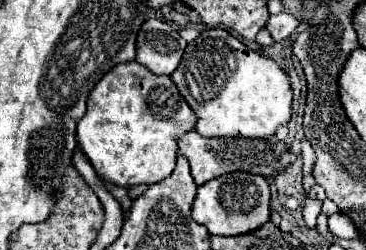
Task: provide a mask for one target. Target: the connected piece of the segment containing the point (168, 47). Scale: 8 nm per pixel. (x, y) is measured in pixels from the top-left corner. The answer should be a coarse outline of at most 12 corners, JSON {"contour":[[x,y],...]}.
{"contour":[[147,19],[137,35],[137,61],[171,75],[187,43],[179,25]]}

